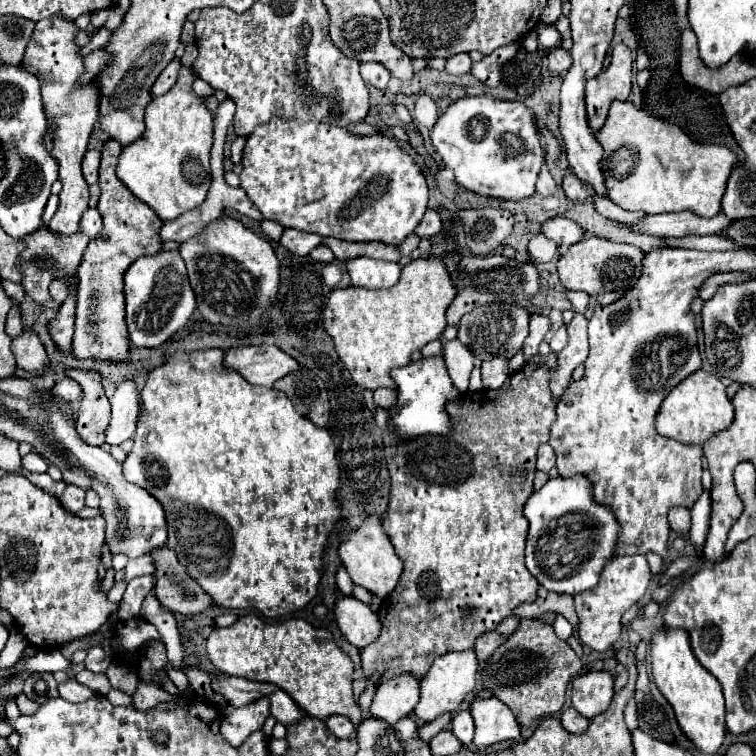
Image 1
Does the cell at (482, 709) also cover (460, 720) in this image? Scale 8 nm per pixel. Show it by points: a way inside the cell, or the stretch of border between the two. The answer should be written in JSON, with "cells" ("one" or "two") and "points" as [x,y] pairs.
{"cells":"two","points":[[470,710],[471,716],[473,716],[473,720],[475,723],[474,740],[472,746]]}

